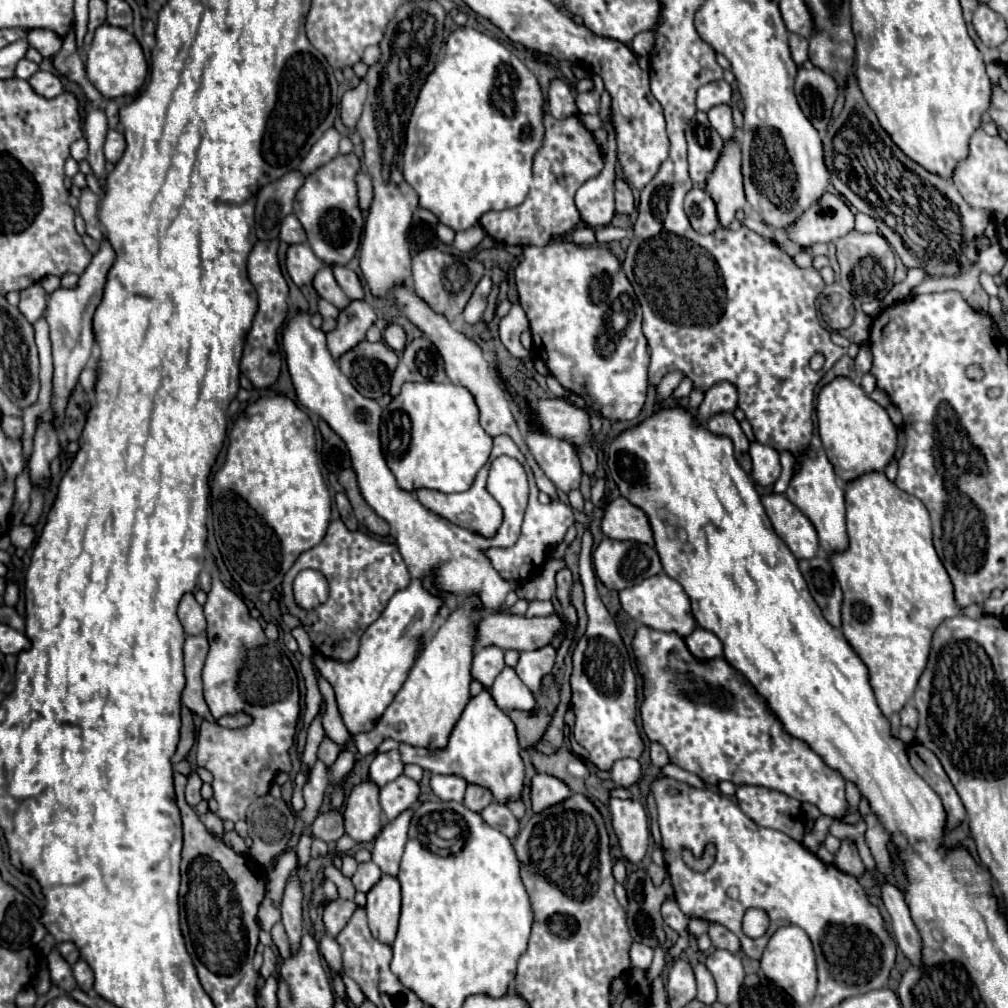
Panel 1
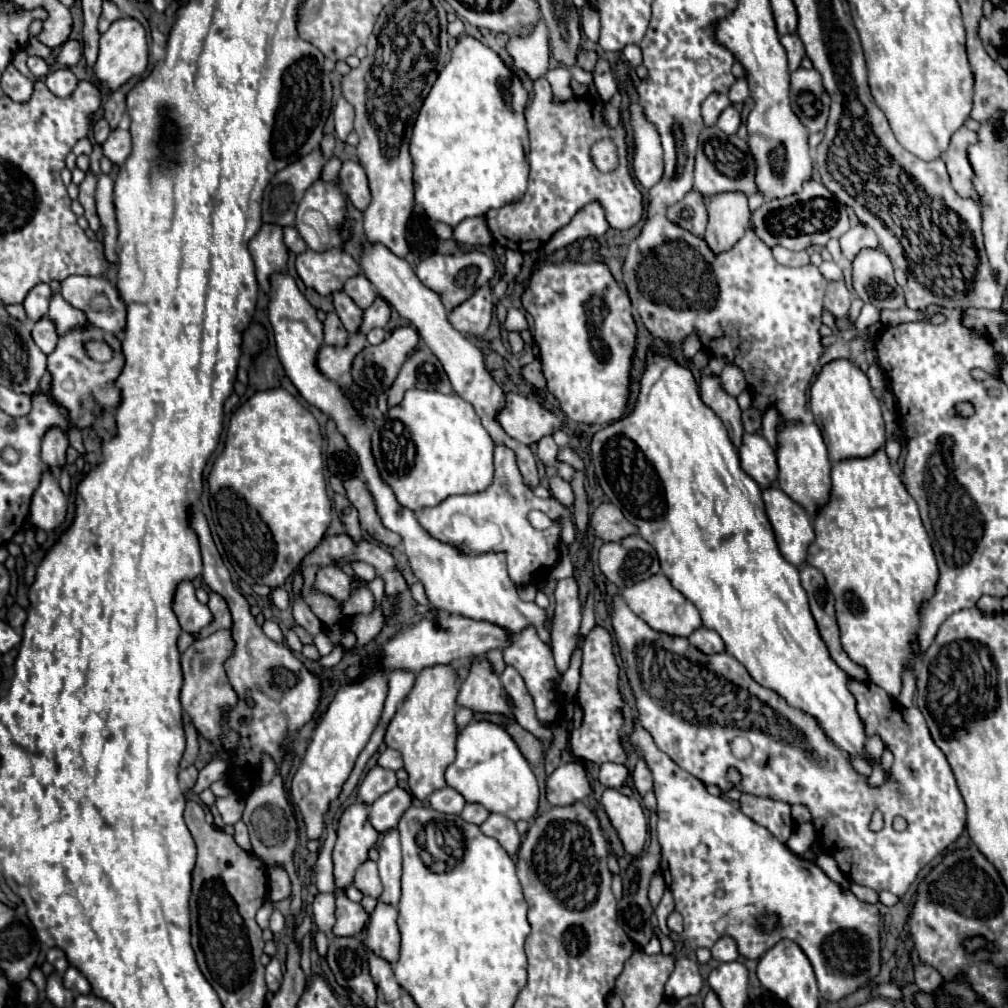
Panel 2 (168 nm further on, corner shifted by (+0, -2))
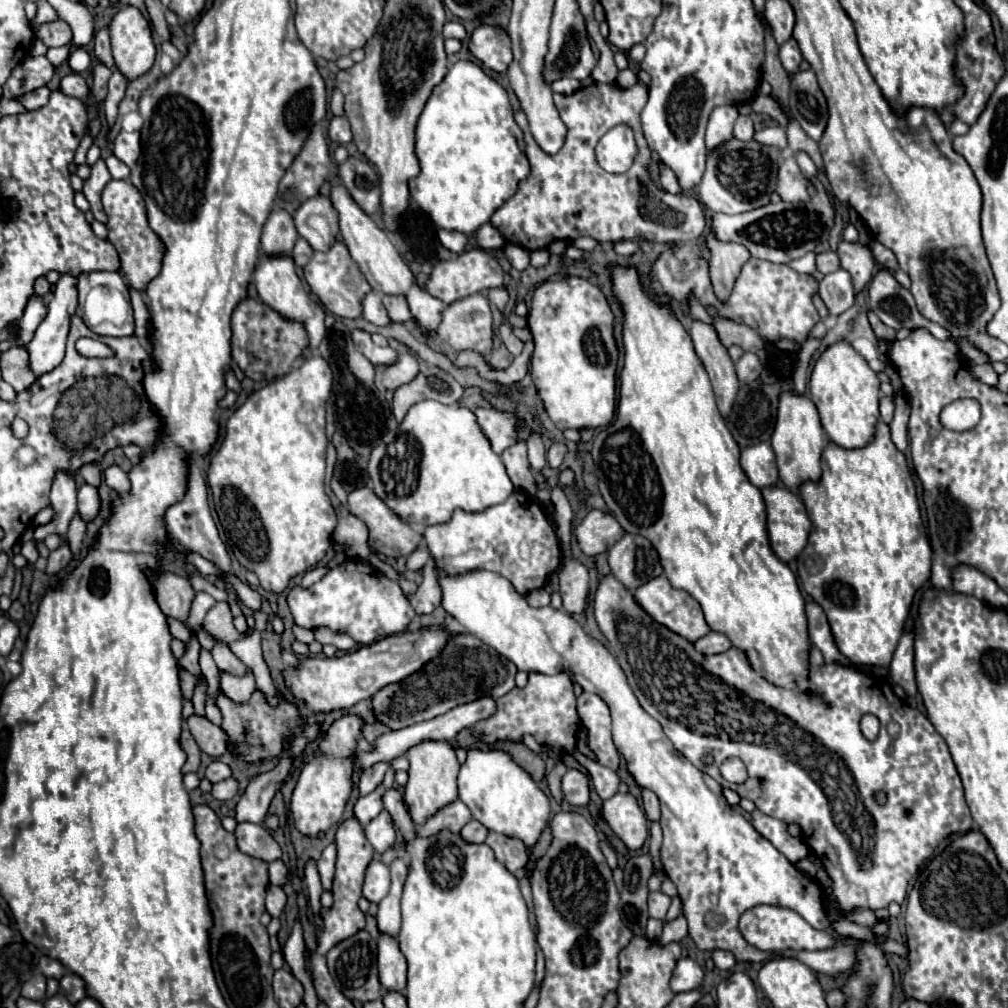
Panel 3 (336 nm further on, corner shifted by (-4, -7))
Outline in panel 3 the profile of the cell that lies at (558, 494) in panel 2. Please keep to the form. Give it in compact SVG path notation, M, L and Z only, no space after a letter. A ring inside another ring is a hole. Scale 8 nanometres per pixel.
M529 433L527 449L529 449L529 463L533 471L543 469L547 465L547 459L545 459L545 445L543 445L541 433Z

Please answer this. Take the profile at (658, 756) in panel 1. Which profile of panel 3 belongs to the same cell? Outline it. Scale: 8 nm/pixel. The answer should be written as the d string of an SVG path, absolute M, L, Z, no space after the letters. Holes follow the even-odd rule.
M643 789L643 809L649 821L659 821L659 799L653 791Z

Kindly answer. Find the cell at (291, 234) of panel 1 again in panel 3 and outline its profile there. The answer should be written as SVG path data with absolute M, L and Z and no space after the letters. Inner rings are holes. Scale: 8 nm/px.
M299 237L299 239L297 239L297 243L295 243L295 247L293 247L291 257L293 257L295 265L303 267L303 265L307 265L307 263L309 263L309 259L313 257L313 249L311 249L311 245L309 245L305 239L301 239L301 237Z

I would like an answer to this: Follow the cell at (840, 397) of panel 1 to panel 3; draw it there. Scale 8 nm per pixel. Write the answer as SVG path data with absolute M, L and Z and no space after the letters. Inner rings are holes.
M837 341L819 355L811 371L809 395L819 411L821 425L833 443L845 449L857 449L873 439L875 423L879 419L879 379L847 341Z

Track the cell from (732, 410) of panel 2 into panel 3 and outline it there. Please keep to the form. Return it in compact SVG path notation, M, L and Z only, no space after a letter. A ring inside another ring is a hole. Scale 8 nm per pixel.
M703 321L691 323L691 339L695 345L697 355L701 357L717 397L717 407L723 417L729 415L731 405L735 401L735 395L739 391L739 379L735 373L735 365L723 347L723 343L717 337L717 331L713 325Z

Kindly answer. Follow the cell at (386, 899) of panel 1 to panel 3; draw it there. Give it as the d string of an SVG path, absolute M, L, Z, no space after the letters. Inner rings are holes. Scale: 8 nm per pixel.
M381 935L379 939L379 981L385 991L403 991L407 983L407 963L395 937Z

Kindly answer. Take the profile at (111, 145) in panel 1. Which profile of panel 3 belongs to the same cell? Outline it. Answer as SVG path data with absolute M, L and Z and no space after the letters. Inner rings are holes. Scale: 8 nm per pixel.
M121 131L113 143L113 155L133 169L139 153L141 153L141 135L137 131L135 133Z

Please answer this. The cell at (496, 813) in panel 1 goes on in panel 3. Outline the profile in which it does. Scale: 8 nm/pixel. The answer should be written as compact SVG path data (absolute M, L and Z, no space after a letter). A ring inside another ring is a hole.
M491 831L485 843L493 849L495 859L497 859L501 865L505 865L507 871L515 873L515 871L519 871L519 869L523 869L523 867L527 865L529 855L527 855L527 847L525 847L521 841Z

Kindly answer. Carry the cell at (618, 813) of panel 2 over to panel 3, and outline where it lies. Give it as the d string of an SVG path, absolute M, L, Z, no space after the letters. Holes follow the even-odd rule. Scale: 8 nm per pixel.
M615 793L603 801L601 815L629 849L641 849L649 835L647 817L631 793Z

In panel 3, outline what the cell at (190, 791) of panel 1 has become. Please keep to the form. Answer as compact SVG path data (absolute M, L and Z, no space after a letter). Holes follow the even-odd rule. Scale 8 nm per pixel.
M213 761L213 763L209 763L209 767L205 771L205 777L211 783L217 783L217 781L223 781L223 779L231 777L231 769L225 763L221 763L221 761Z

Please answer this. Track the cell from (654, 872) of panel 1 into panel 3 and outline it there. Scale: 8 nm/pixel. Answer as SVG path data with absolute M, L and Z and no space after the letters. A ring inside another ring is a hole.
M655 891L649 895L649 915L655 917L655 919L663 919L667 909L671 905L671 897L667 897L665 893L661 891Z

